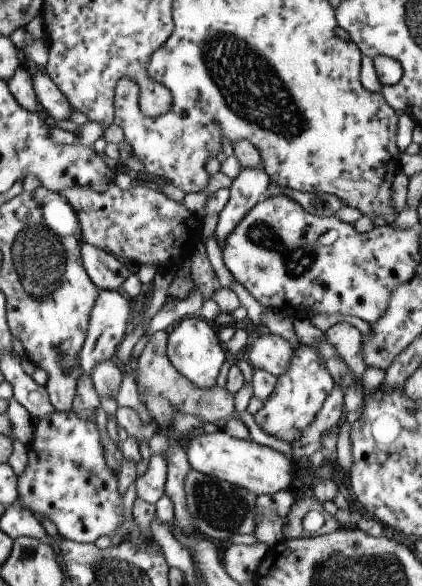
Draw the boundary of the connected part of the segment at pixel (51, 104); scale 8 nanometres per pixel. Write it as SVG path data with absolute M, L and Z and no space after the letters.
M38 70L35 75L32 75L32 84L36 100L50 113L51 117L59 122L70 120L71 113L74 111L73 106L70 106L66 97L56 88L46 72L41 73Z

